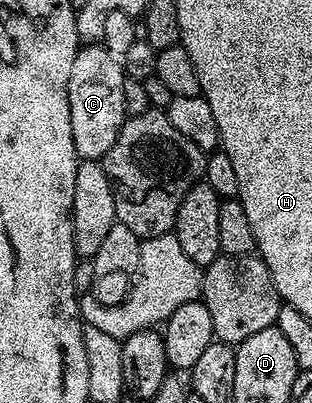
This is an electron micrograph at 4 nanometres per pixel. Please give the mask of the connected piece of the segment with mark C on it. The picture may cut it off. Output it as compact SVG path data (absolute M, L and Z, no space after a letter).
M102 45L79 48L69 77L69 117L73 145L81 160L101 160L115 144L116 137L127 118L124 85L127 76L119 58Z

